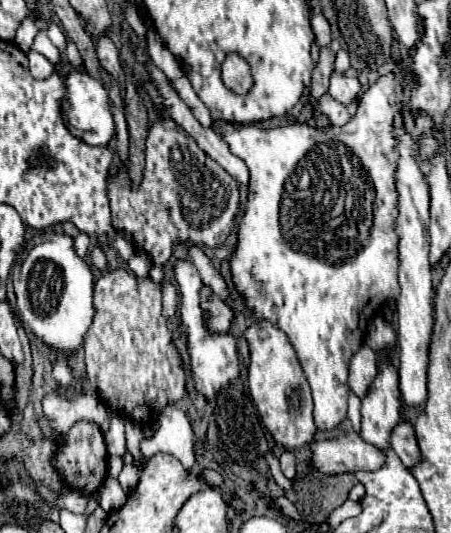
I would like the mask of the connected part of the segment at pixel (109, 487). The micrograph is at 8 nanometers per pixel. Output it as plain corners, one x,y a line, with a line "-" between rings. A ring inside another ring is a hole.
112,477
106,479
106,487
104,487
104,493
100,497
100,505
106,513
112,513
112,511
118,511
122,505
126,503
126,495
120,487
120,483

